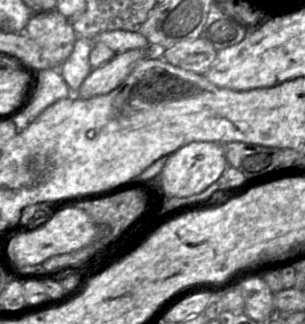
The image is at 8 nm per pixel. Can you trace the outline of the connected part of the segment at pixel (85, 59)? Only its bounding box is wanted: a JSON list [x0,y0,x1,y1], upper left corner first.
[59,36,92,93]

